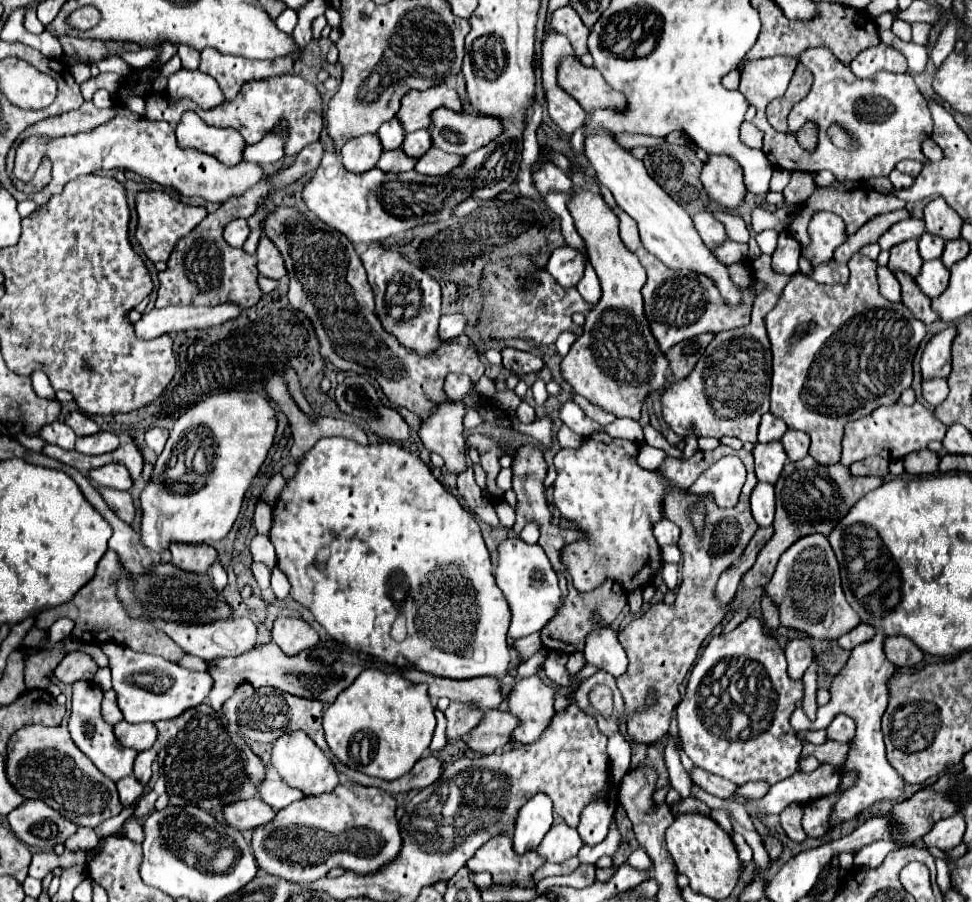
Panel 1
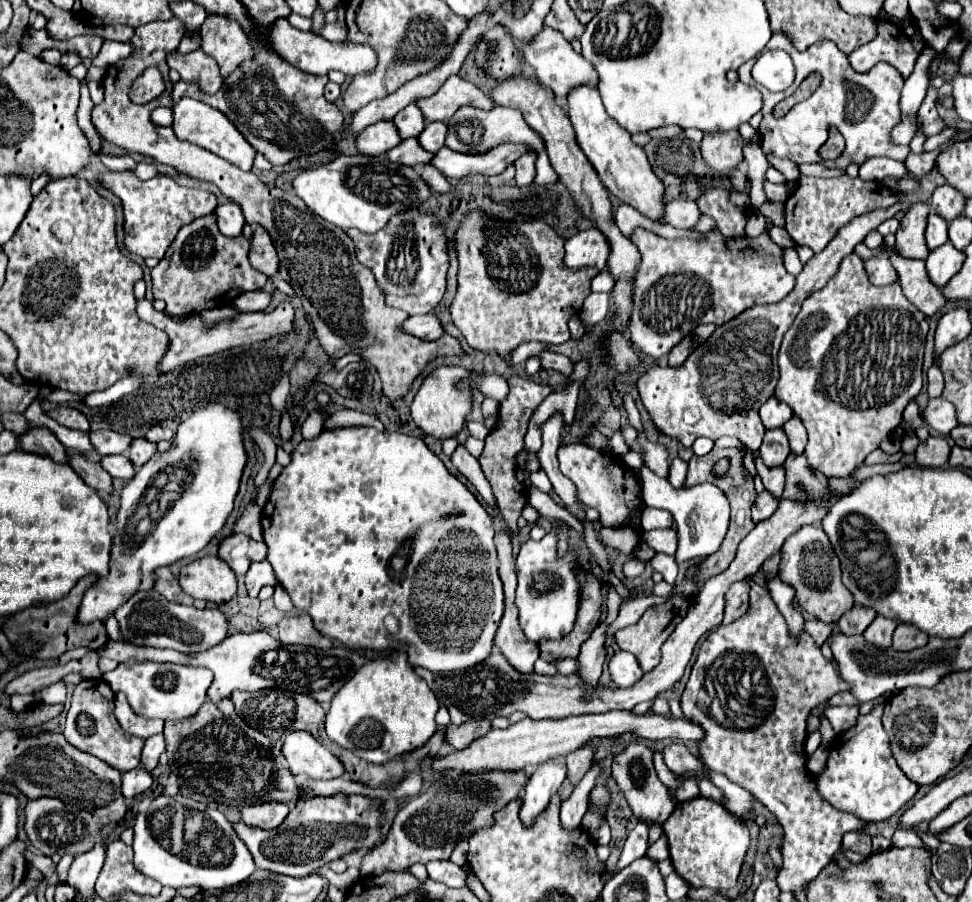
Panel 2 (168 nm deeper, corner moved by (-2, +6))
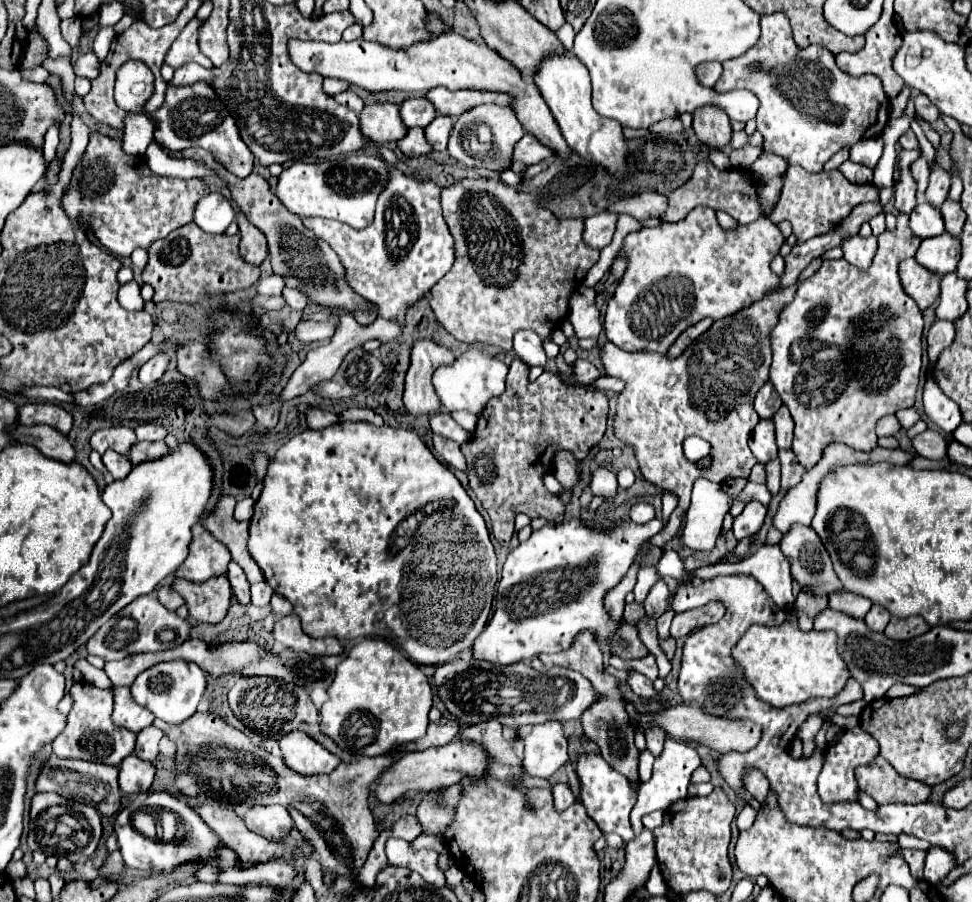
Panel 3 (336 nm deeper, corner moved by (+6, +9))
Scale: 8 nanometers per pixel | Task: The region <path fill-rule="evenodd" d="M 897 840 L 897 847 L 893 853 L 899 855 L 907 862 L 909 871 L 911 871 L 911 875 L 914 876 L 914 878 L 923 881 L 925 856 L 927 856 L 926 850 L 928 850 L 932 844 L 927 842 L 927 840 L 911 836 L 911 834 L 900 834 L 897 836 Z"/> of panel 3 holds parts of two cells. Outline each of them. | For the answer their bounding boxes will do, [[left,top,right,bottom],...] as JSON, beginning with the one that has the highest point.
[[896,834,932,851],[893,847,926,881]]

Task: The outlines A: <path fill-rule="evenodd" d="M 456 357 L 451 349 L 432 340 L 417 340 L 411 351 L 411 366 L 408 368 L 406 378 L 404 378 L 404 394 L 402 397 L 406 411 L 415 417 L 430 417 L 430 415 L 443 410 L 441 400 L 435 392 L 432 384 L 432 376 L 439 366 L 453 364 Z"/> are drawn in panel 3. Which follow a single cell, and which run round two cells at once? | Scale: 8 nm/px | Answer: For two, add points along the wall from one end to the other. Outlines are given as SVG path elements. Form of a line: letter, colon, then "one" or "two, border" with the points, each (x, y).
A: one

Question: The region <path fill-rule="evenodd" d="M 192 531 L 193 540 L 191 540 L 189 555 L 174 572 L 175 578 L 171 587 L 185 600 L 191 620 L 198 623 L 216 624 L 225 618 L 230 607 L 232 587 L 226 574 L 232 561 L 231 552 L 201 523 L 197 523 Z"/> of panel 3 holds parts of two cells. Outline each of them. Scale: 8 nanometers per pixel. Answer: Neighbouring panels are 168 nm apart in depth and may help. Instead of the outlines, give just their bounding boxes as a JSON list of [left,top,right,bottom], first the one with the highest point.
[[174,523,232,582],[171,575,232,624]]

